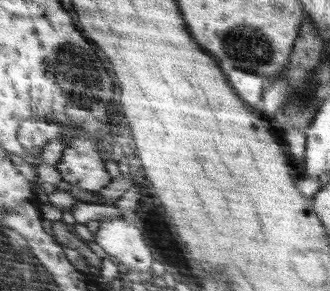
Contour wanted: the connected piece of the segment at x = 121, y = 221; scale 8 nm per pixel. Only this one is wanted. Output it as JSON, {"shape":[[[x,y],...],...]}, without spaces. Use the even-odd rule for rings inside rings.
{"shape":[[[123,217],[105,218],[94,234],[95,242],[122,270],[152,273],[153,258],[139,231]]]}

